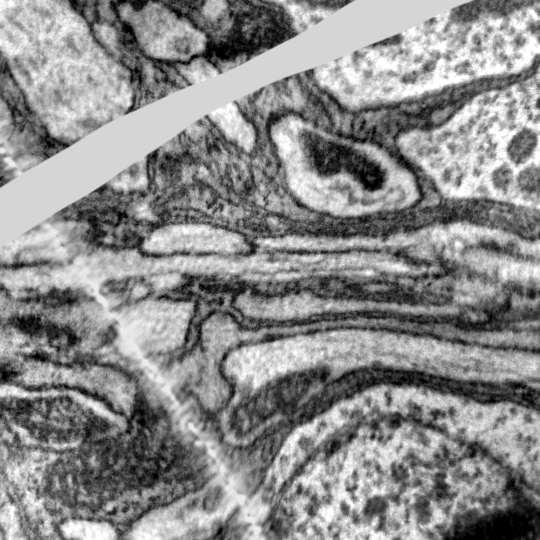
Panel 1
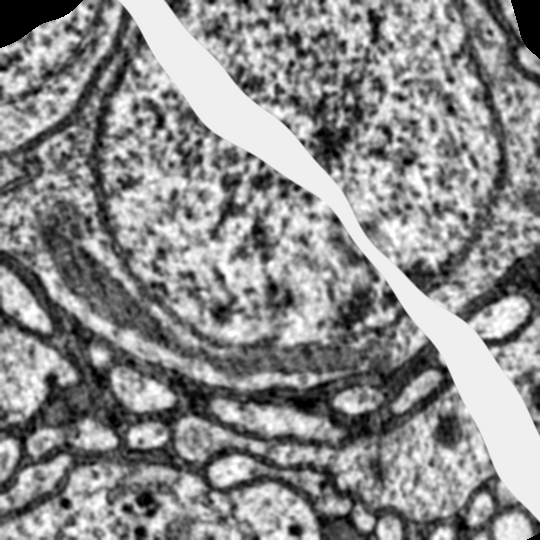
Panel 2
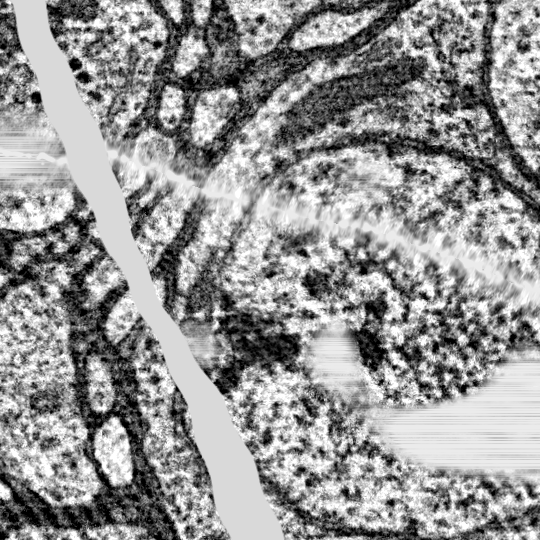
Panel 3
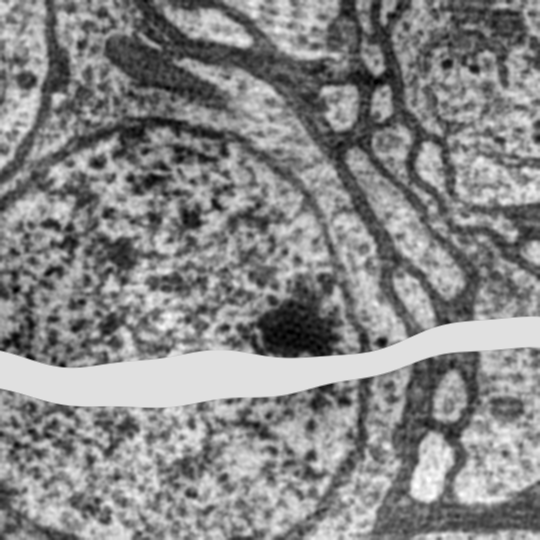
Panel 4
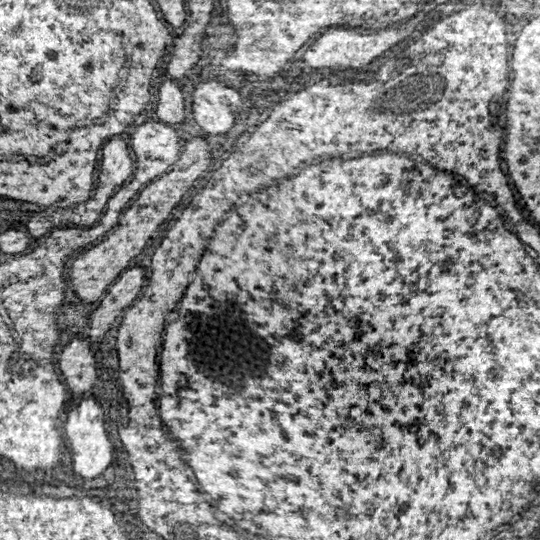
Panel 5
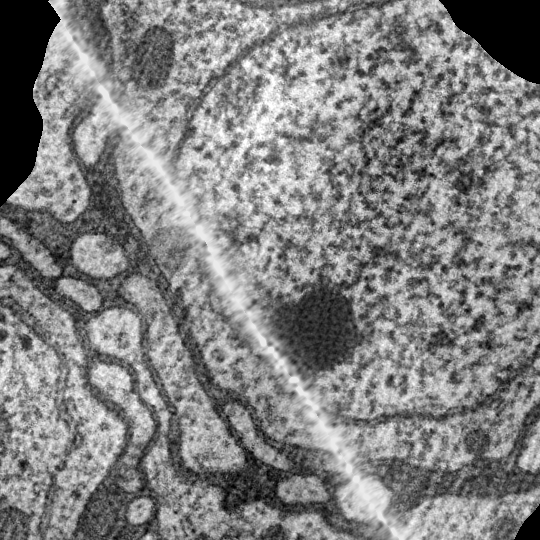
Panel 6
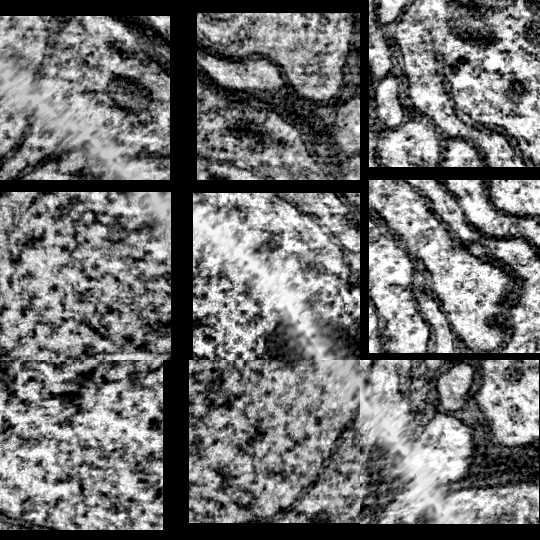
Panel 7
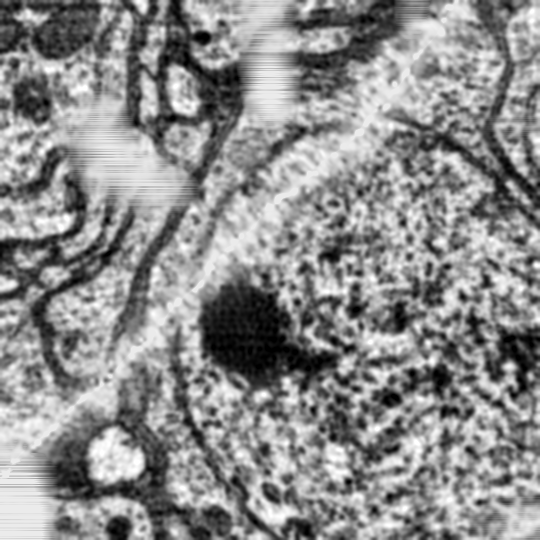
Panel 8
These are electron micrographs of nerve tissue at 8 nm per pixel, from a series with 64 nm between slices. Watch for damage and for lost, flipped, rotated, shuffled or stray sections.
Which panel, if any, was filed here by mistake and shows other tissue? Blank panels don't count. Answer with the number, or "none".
1

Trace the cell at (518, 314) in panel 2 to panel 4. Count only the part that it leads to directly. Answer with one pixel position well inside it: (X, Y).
(427, 481)

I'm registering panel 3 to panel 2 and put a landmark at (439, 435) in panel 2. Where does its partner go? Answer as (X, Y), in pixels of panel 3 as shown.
(49, 389)

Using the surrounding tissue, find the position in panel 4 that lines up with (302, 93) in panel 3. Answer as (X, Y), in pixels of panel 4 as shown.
(233, 87)

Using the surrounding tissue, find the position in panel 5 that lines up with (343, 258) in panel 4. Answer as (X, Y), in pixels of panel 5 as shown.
(192, 262)

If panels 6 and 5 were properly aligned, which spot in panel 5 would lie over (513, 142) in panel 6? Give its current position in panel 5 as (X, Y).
(470, 444)

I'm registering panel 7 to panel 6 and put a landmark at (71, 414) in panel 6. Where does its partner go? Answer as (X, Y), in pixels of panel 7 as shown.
(507, 146)

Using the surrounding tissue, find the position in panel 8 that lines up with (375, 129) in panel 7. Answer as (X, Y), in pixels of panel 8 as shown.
(166, 128)

